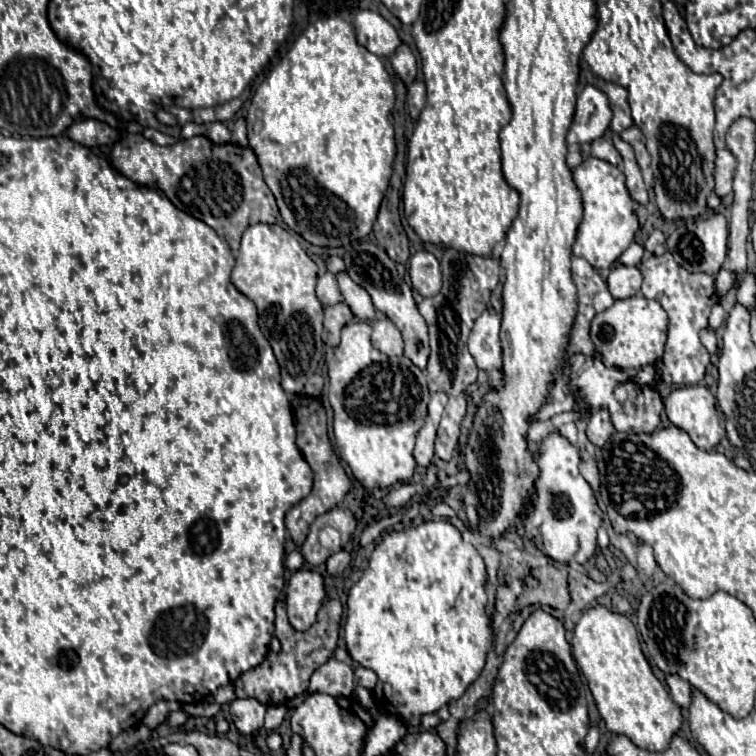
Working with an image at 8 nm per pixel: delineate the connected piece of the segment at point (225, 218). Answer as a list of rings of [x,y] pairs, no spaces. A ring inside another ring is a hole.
[[[123,132],[121,138],[113,144],[111,162],[129,180],[165,192],[167,198],[179,210],[203,220],[205,224],[209,224],[223,240],[227,240],[227,244],[235,256],[239,250],[241,234],[243,234],[245,226],[249,226],[249,222],[251,224],[253,222],[275,224],[275,214],[279,210],[277,210],[277,204],[275,204],[271,190],[267,186],[263,186],[261,168],[259,168],[259,162],[257,162],[251,148],[241,148],[237,144],[235,146],[233,144],[213,144],[207,136],[193,136],[189,140],[181,140],[173,146],[159,146],[159,144],[143,138],[143,134]]]

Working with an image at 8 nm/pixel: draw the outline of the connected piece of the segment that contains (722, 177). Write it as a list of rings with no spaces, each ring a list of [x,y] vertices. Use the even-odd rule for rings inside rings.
[[[717,150],[715,156],[715,194],[719,198],[727,198],[731,194],[731,184],[733,184],[733,154],[729,150]]]

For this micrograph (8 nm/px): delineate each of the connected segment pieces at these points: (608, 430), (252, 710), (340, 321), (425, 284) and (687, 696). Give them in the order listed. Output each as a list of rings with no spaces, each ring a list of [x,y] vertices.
[[[607,410],[591,412],[589,424],[587,424],[587,436],[595,446],[603,446],[613,432],[615,430],[613,430],[613,424],[611,424],[611,418],[609,418]]]
[[[235,698],[229,702],[229,712],[241,734],[253,734],[263,726],[265,706],[261,706],[255,698]]]
[[[337,304],[337,306],[327,306],[325,308],[325,330],[323,330],[323,342],[331,348],[339,344],[339,332],[341,328],[353,320],[353,312],[349,310],[347,304]]]
[[[417,252],[409,260],[409,276],[413,288],[423,296],[435,296],[441,290],[441,268],[439,260],[431,252]]]
[[[667,676],[667,686],[669,686],[669,692],[671,692],[673,700],[675,700],[681,708],[689,708],[691,698],[693,698],[693,688],[691,688],[691,684],[687,684],[685,680],[681,680],[681,678],[677,678],[677,676]]]

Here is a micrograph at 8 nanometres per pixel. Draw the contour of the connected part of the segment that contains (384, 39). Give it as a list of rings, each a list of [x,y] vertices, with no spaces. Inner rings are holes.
[[[357,10],[353,26],[357,42],[377,56],[391,56],[397,42],[401,42],[395,28],[379,12]]]

